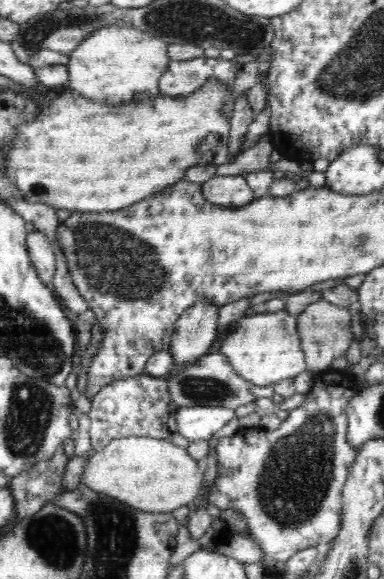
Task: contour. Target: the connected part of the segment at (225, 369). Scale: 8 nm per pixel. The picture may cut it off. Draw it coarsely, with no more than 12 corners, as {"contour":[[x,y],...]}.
{"contour":[[221,352],[175,367],[166,380],[175,410],[235,410],[254,386]]}

